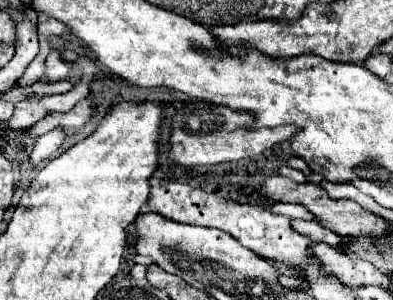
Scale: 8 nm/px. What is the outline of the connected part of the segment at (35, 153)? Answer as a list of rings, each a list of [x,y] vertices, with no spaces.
[[[54,128],[54,130],[50,130],[50,132],[42,134],[42,136],[38,136],[36,138],[36,144],[34,144],[32,152],[30,152],[32,166],[38,166],[44,160],[52,158],[56,154],[56,150],[62,146],[64,138],[66,138],[66,134],[62,130],[58,130],[58,128]]]

